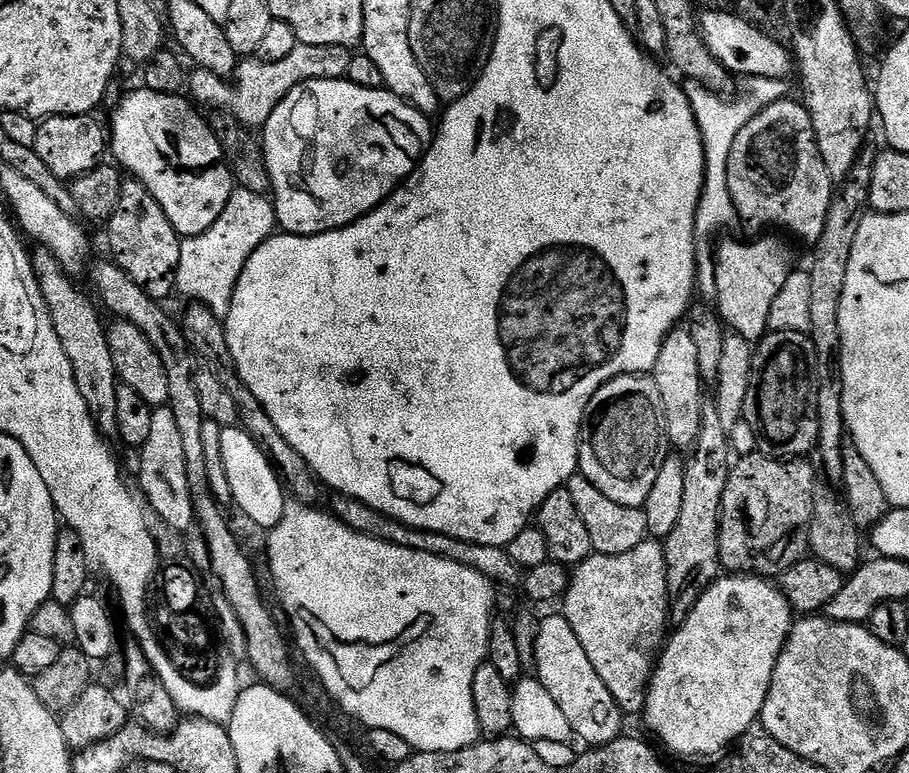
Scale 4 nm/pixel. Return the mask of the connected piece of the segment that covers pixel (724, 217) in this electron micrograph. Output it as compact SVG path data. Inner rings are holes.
M762 77L749 78L743 81L744 88L736 98L736 102L723 101L719 93L712 93L700 85L688 92L688 100L694 110L695 121L698 122L699 132L704 144L704 186L700 193L698 210L695 216L697 237L719 237L720 231L737 221L736 207L729 190L729 158L733 149L734 139L757 113L765 106L775 101L785 99L788 95L787 79L768 79ZM696 91L696 92L694 92Z

